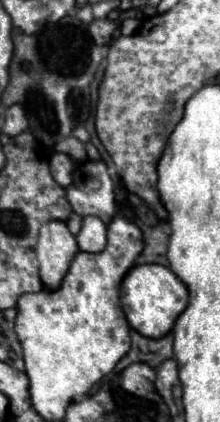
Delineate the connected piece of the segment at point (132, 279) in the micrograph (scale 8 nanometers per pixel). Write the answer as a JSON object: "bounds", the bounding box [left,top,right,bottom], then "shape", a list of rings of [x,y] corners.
{"bounds":[120,263,188,339],"shape":[[[156,263],[134,265],[122,281],[120,301],[122,301],[126,319],[134,329],[144,337],[158,339],[158,337],[164,337],[174,327],[174,321],[188,305],[188,289],[164,265],[156,265]]]}

